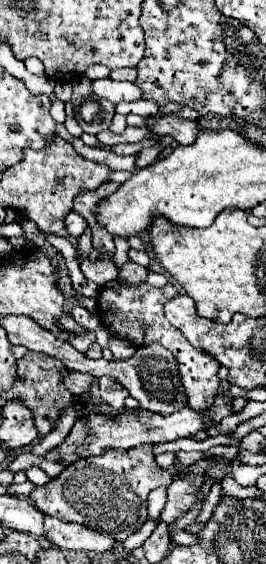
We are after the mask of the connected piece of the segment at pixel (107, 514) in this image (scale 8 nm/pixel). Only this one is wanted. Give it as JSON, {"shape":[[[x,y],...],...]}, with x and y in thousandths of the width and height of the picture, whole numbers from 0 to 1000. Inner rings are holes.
{"shape":[[[575,793],[508,796],[410,796],[380,810],[327,810],[267,821],[214,849],[139,863],[117,874],[132,899],[192,917],[252,927],[297,927],[327,938],[402,945],[447,963],[530,938],[553,924],[553,878],[598,860],[643,860],[650,842],[598,832],[575,810]]]}

